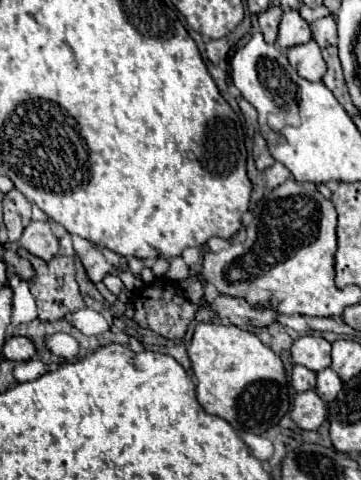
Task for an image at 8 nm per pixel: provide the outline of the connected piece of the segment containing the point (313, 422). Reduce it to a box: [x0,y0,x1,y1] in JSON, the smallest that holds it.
[291,391,327,429]

